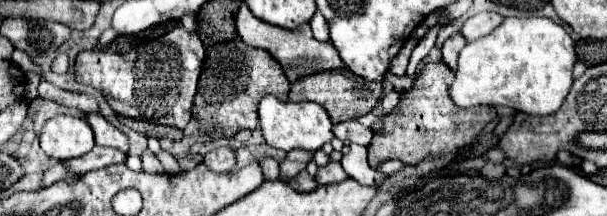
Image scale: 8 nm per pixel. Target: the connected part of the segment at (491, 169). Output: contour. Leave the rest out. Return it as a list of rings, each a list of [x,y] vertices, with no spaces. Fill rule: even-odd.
[[[486,163],[482,169],[482,177],[486,179],[500,179],[506,173],[504,163]]]

